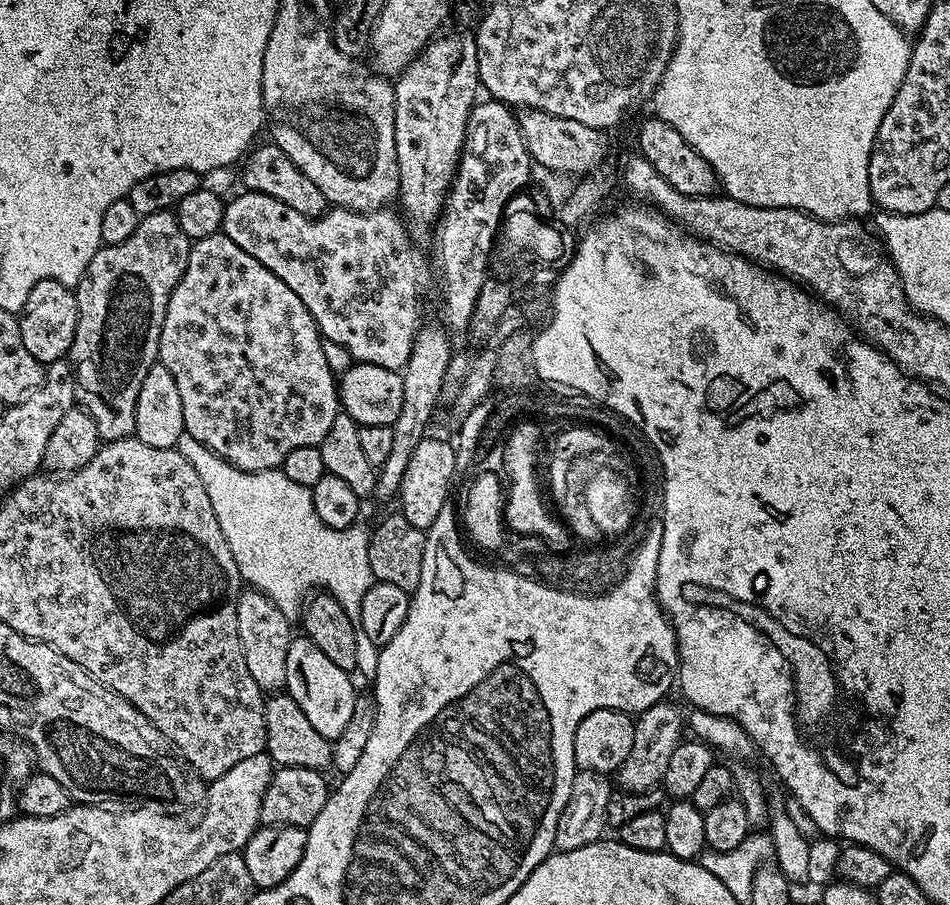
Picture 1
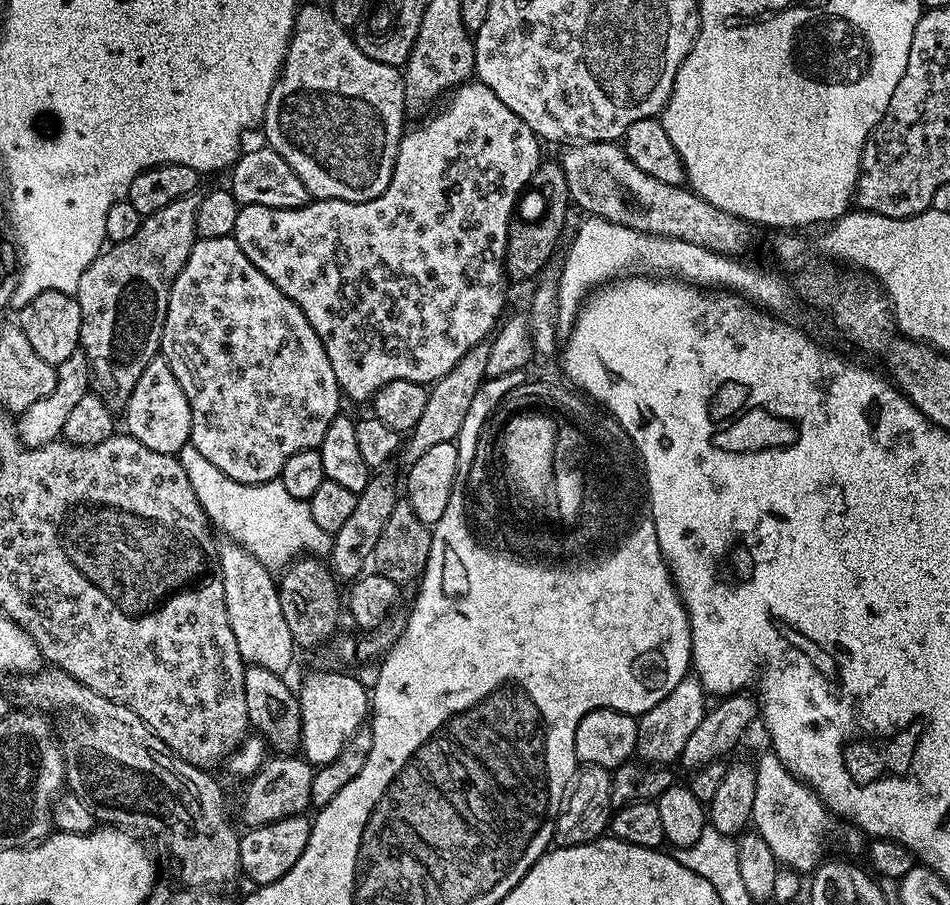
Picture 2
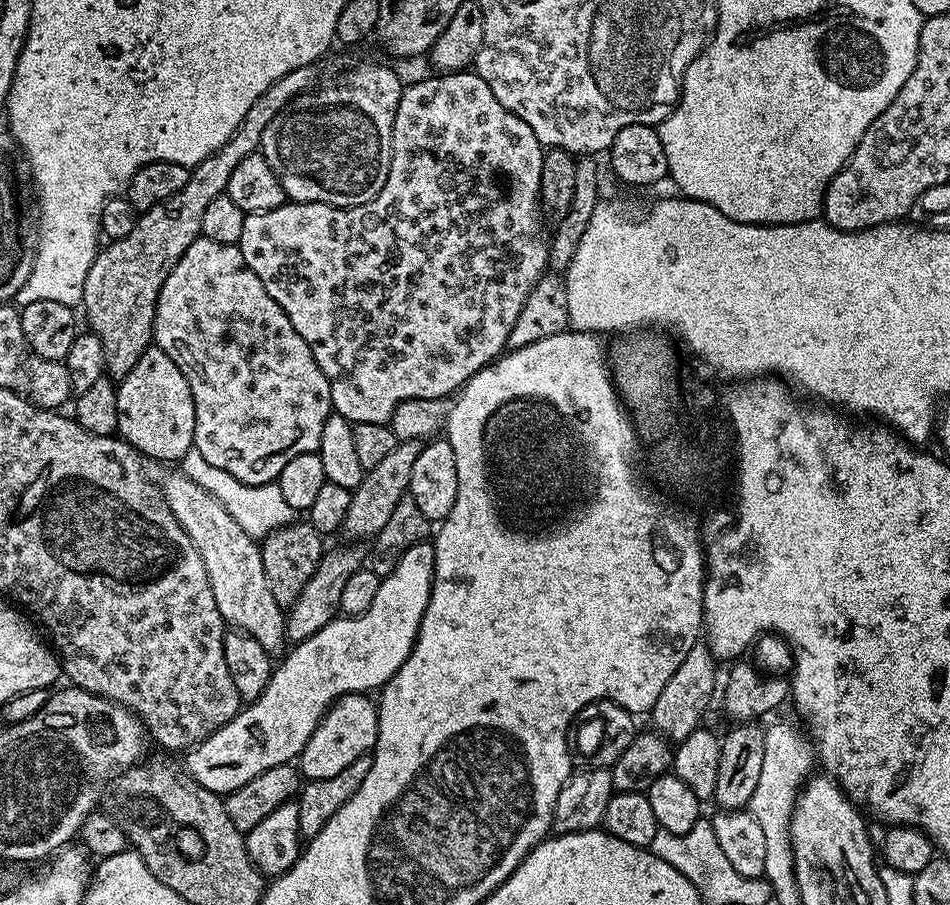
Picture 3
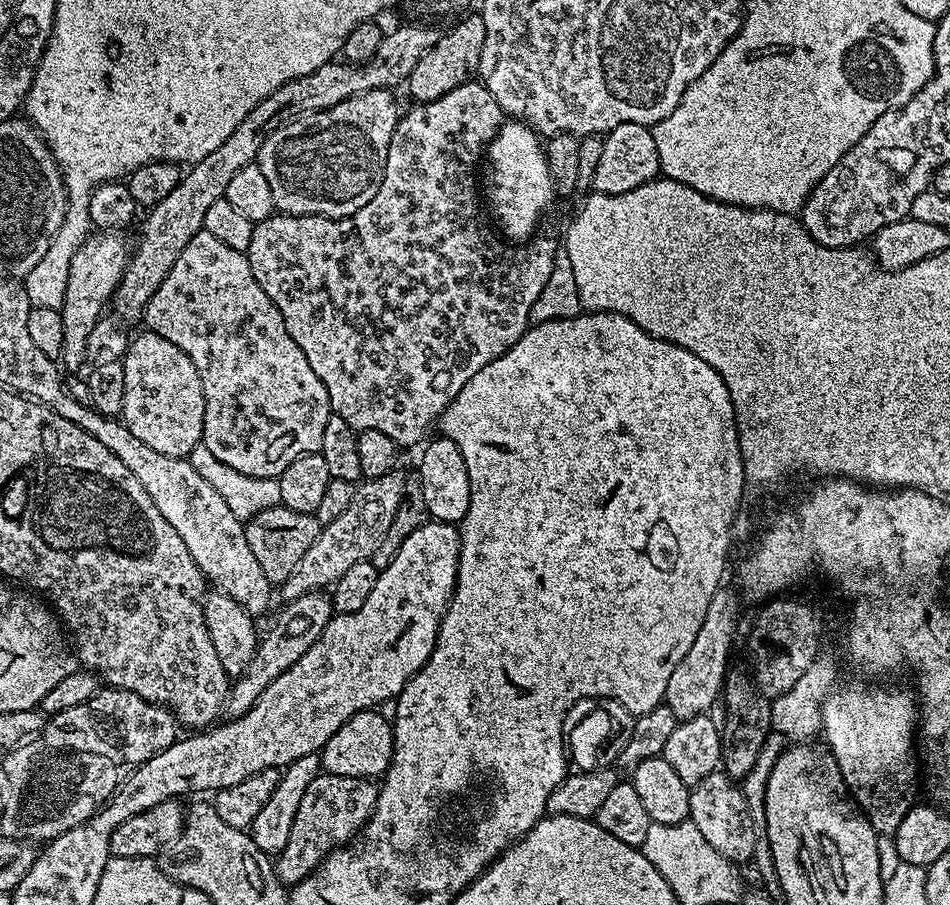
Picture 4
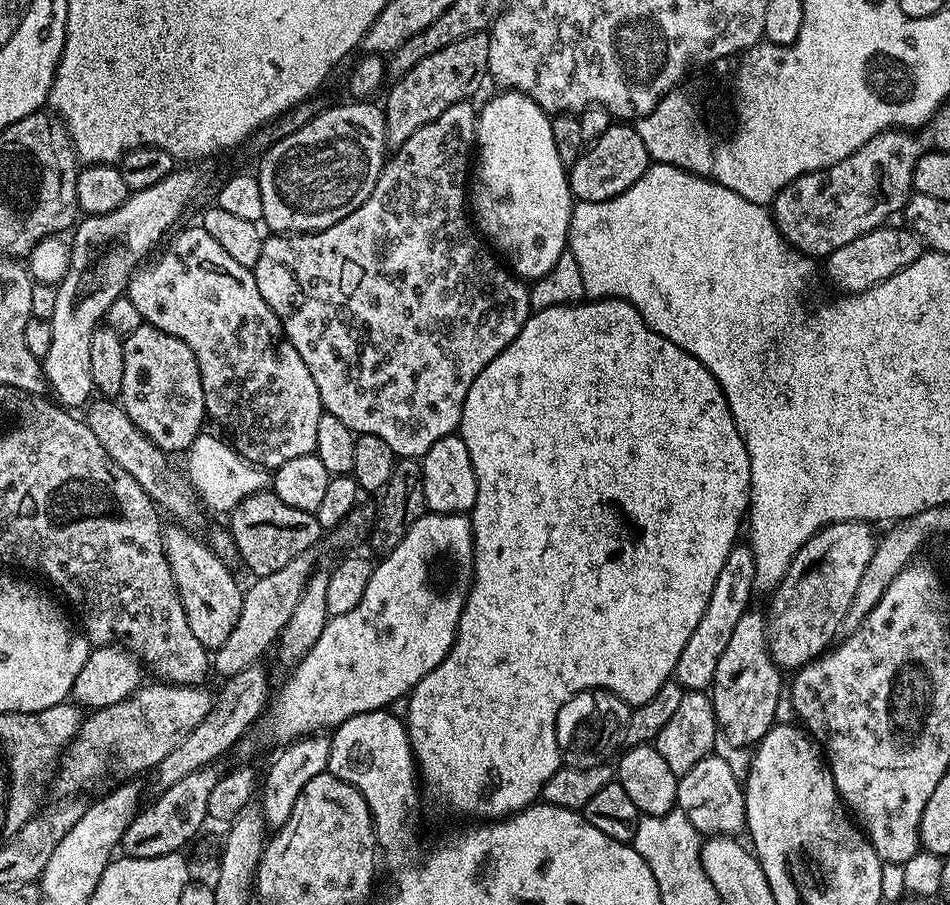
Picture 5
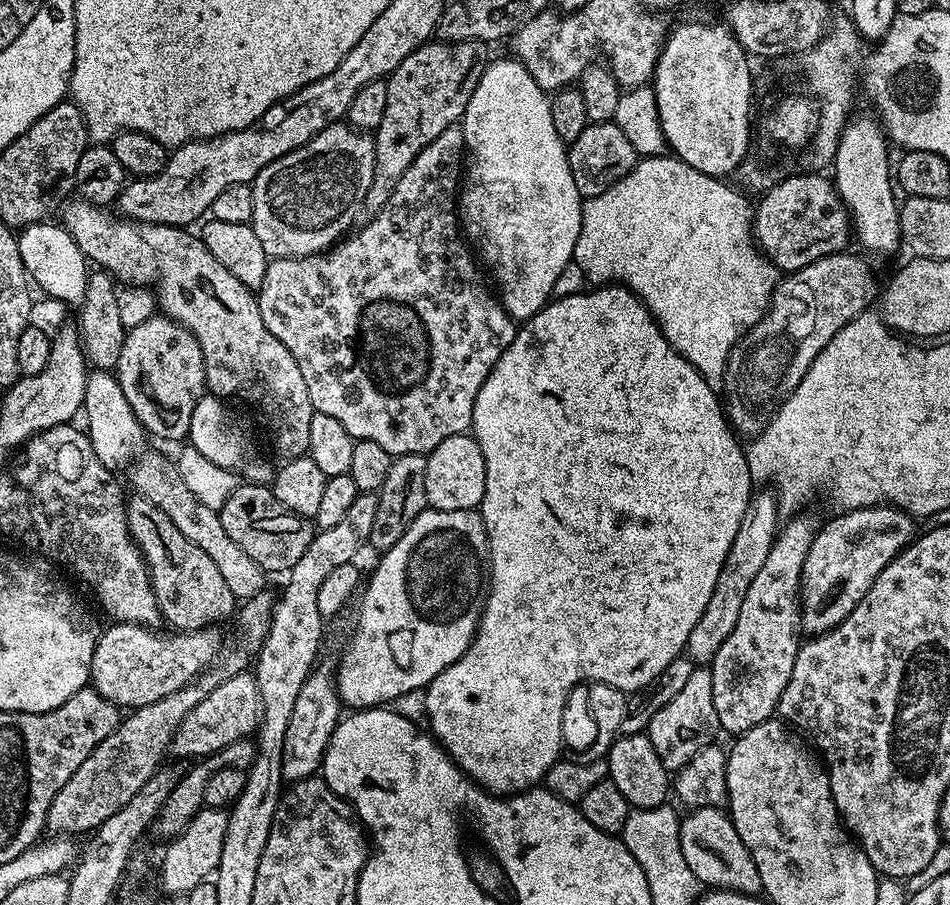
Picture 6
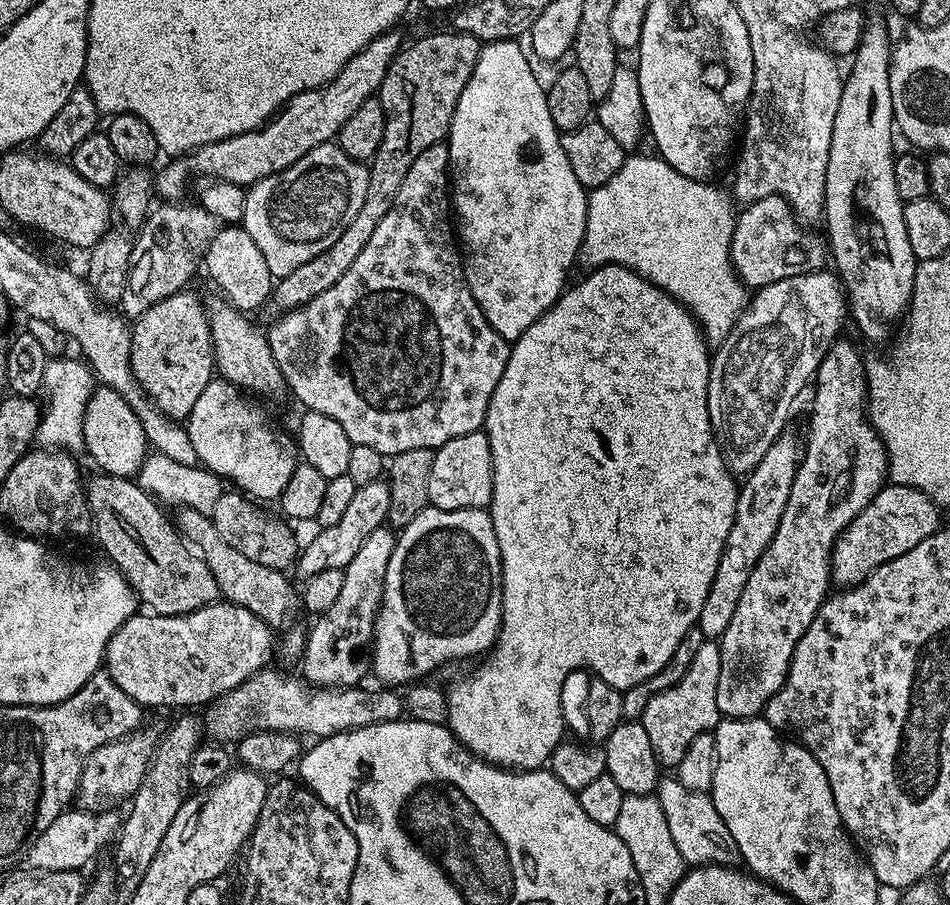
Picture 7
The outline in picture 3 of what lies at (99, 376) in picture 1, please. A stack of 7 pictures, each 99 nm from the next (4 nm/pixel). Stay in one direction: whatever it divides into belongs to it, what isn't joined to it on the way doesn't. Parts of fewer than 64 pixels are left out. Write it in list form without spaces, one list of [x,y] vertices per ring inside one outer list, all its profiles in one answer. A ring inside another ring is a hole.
[[[319,63],[307,64],[298,70],[290,70],[290,74],[282,74],[282,78],[278,78],[278,82],[274,82],[274,86],[266,89],[258,98],[258,102],[254,102],[254,106],[250,106],[250,110],[246,110],[246,118],[242,118],[238,130],[234,130],[232,137],[217,152],[210,154],[210,158],[194,165],[188,173],[186,186],[182,186],[182,190],[178,190],[178,194],[166,198],[164,204],[154,206],[149,212],[139,213],[134,230],[130,230],[130,234],[126,234],[126,238],[113,240],[107,245],[108,249],[105,247],[103,250],[97,251],[94,262],[90,266],[90,274],[86,274],[82,309],[84,308],[84,316],[88,319],[87,327],[95,332],[96,337],[102,342],[104,363],[109,377],[122,378],[125,376],[134,366],[134,362],[138,362],[138,358],[142,358],[144,351],[153,343],[152,331],[154,330],[154,314],[158,306],[158,294],[162,290],[170,270],[174,270],[174,266],[178,266],[182,254],[186,254],[186,250],[195,240],[201,239],[200,227],[206,206],[210,206],[210,202],[214,202],[214,198],[227,193],[230,174],[234,174],[234,169],[240,165],[242,158],[246,158],[251,152],[259,149],[262,134],[266,130],[266,126],[270,126],[273,118],[279,112],[284,111],[297,96],[315,89],[321,83],[320,67]]]

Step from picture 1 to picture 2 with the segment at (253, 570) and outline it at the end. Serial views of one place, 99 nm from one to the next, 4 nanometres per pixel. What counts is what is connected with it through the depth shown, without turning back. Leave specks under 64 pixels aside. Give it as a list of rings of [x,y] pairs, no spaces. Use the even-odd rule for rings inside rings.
[[[191,442],[181,450],[178,459],[209,521],[217,529],[220,527],[227,539],[254,554],[262,566],[270,570],[283,570],[301,554],[315,554],[324,558],[331,553],[333,533],[316,525],[314,517],[310,515],[308,501],[294,498],[294,494],[282,486],[280,479],[267,480],[261,484],[238,482],[222,474],[214,462],[206,462],[206,458],[198,454]]]

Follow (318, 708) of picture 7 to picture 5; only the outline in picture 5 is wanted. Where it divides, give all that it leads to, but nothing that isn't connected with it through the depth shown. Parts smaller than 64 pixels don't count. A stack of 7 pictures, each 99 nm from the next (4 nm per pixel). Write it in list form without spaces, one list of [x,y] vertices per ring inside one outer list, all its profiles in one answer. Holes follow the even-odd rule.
[[[145,683],[133,696],[114,702],[114,706],[89,711],[83,717],[78,734],[63,753],[54,776],[61,797],[80,794],[115,764],[120,764],[124,772],[156,769],[162,758],[169,756],[212,709],[214,696],[207,692],[207,687],[155,683]]]

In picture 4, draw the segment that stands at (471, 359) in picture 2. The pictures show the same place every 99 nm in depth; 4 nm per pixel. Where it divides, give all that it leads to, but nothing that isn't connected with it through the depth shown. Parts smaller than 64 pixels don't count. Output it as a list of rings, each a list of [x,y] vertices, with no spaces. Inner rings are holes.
[[[392,469],[378,478],[363,479],[357,485],[349,509],[341,517],[321,527],[318,538],[306,550],[294,574],[278,586],[281,601],[291,602],[302,594],[331,587],[355,563],[371,559],[372,552],[382,542],[386,531],[390,530],[395,511],[407,492],[408,478],[405,478],[401,470]]]

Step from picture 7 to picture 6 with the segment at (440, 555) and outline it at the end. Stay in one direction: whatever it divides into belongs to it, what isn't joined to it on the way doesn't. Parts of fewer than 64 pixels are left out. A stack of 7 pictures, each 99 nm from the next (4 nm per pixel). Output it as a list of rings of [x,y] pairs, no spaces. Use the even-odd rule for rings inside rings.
[[[425,510],[379,557],[372,577],[363,589],[364,601],[356,616],[356,629],[348,640],[348,649],[335,665],[336,690],[349,709],[363,710],[388,706],[407,691],[427,689],[428,683],[446,666],[458,662],[472,644],[480,625],[480,615],[488,601],[488,539],[484,523],[476,510]]]

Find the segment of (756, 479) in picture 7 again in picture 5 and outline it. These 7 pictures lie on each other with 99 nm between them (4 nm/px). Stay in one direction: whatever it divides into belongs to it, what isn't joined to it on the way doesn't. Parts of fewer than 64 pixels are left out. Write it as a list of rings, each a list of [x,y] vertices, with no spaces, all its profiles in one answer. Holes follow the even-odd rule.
[[[737,543],[730,550],[726,562],[722,565],[722,574],[718,574],[718,582],[714,582],[714,594],[710,594],[710,602],[706,606],[706,614],[702,614],[702,622],[698,622],[694,634],[690,634],[690,642],[686,642],[686,650],[682,650],[682,658],[678,658],[674,678],[686,690],[704,690],[711,685],[714,670],[718,670],[718,658],[722,658],[722,650],[730,643],[730,634],[734,634],[734,626],[738,626],[738,618],[749,611],[748,604],[754,597],[754,554],[747,543]]]

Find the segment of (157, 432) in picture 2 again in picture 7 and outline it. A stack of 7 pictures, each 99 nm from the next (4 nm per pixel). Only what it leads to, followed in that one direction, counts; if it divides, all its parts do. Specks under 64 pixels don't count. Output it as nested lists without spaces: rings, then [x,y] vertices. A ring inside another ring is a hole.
[[[192,290],[176,292],[170,298],[162,298],[162,302],[158,302],[158,306],[150,306],[150,310],[146,310],[146,314],[135,317],[132,329],[132,345],[130,346],[130,366],[134,378],[138,382],[138,386],[142,386],[142,390],[156,403],[156,408],[162,414],[166,414],[169,420],[177,422],[187,421],[190,410],[194,410],[194,402],[198,402],[198,398],[202,395],[202,390],[206,390],[206,386],[214,379],[214,357],[212,354],[212,335],[210,334],[210,322],[208,321],[208,309],[205,301],[200,301],[198,297],[192,293]]]

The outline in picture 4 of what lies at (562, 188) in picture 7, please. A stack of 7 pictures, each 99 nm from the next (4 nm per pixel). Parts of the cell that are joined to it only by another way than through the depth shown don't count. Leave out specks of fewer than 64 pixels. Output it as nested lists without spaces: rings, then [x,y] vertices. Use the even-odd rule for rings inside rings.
[[[505,122],[486,149],[486,164],[487,160],[488,173],[482,176],[482,196],[487,211],[488,208],[492,211],[497,224],[495,227],[509,241],[527,241],[539,229],[536,227],[540,224],[540,215],[547,210],[548,203],[554,200],[552,179],[541,137],[528,124]]]

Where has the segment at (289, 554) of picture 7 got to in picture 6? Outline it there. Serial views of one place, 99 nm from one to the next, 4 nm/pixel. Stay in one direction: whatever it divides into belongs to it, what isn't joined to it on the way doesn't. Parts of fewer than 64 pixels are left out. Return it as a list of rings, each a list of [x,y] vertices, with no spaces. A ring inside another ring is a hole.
[[[237,483],[234,494],[230,494],[230,498],[226,498],[226,502],[218,511],[222,527],[230,538],[268,574],[272,574],[272,572],[287,573],[288,569],[294,566],[294,562],[298,562],[298,558],[302,558],[302,554],[306,554],[306,546],[310,546],[314,535],[313,521],[309,517],[299,516],[286,510],[286,506],[282,506],[282,502],[278,502],[278,498],[274,498],[268,484]]]

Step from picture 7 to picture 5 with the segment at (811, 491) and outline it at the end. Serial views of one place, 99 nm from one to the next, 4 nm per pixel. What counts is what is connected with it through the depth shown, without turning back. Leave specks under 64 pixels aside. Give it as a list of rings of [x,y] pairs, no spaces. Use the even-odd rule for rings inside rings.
[[[749,610],[738,618],[730,643],[718,658],[718,670],[710,685],[710,695],[716,726],[721,737],[724,736],[736,748],[759,744],[760,739],[776,723],[776,711],[782,695],[780,689],[781,669],[776,667],[768,649],[768,621],[763,611]]]

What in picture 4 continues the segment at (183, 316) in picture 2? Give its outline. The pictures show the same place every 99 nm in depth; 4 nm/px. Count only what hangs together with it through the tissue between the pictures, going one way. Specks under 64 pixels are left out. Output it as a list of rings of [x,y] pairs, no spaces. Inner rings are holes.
[[[201,230],[198,234],[194,234],[194,238],[190,238],[190,242],[186,242],[186,250],[182,250],[182,254],[178,254],[178,262],[174,262],[174,266],[170,266],[170,274],[166,274],[162,286],[158,286],[156,293],[149,298],[142,313],[142,320],[143,323],[148,323],[145,324],[147,331],[162,334],[162,338],[166,338],[166,342],[174,342],[174,346],[178,346],[178,350],[182,350],[182,354],[186,354],[186,358],[190,358],[190,362],[194,362],[194,366],[198,370],[198,378],[202,378],[202,394],[204,395],[204,438],[202,443],[206,446],[206,450],[210,450],[210,454],[214,454],[214,458],[218,458],[218,462],[238,470],[238,474],[246,474],[254,478],[279,478],[282,470],[286,470],[286,466],[290,466],[290,462],[294,462],[294,458],[304,455],[305,452],[320,451],[322,433],[326,430],[326,422],[330,415],[326,386],[322,386],[322,378],[318,378],[318,374],[314,374],[314,369],[310,367],[310,362],[306,362],[306,354],[302,350],[302,346],[298,346],[298,342],[294,342],[294,338],[290,338],[290,330],[286,330],[286,322],[282,318],[278,306],[274,306],[274,302],[270,302],[266,290],[262,290],[262,286],[258,286],[245,253],[230,250],[230,246],[226,246],[226,242],[218,242],[218,238],[214,238],[214,234],[209,232]]]

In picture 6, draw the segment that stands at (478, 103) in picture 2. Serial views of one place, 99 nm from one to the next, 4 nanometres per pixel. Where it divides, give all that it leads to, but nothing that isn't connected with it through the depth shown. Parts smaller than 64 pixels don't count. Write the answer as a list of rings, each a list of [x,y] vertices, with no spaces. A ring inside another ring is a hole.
[[[453,126],[442,130],[442,134],[438,134],[438,138],[434,138],[434,142],[430,142],[430,146],[426,146],[426,150],[422,150],[414,162],[410,162],[406,174],[398,178],[398,186],[394,186],[394,194],[390,194],[386,206],[382,206],[379,214],[367,221],[369,224],[365,228],[357,227],[347,238],[314,256],[278,256],[269,259],[266,278],[262,278],[256,298],[262,322],[266,322],[266,330],[270,330],[270,334],[274,334],[274,338],[278,338],[278,342],[282,342],[282,346],[294,354],[294,362],[298,362],[298,370],[302,370],[302,378],[306,378],[306,390],[310,393],[313,409],[330,414],[330,418],[338,418],[353,440],[378,442],[378,446],[383,446],[393,458],[415,452],[427,454],[436,449],[438,442],[451,436],[465,435],[471,429],[478,390],[482,390],[482,382],[486,382],[490,370],[498,358],[502,358],[510,342],[514,342],[518,331],[517,321],[509,316],[493,293],[492,296],[488,293],[476,269],[477,261],[474,256],[472,261],[468,253],[469,245],[458,223],[458,189],[462,184],[462,165],[465,160],[463,127]]]

